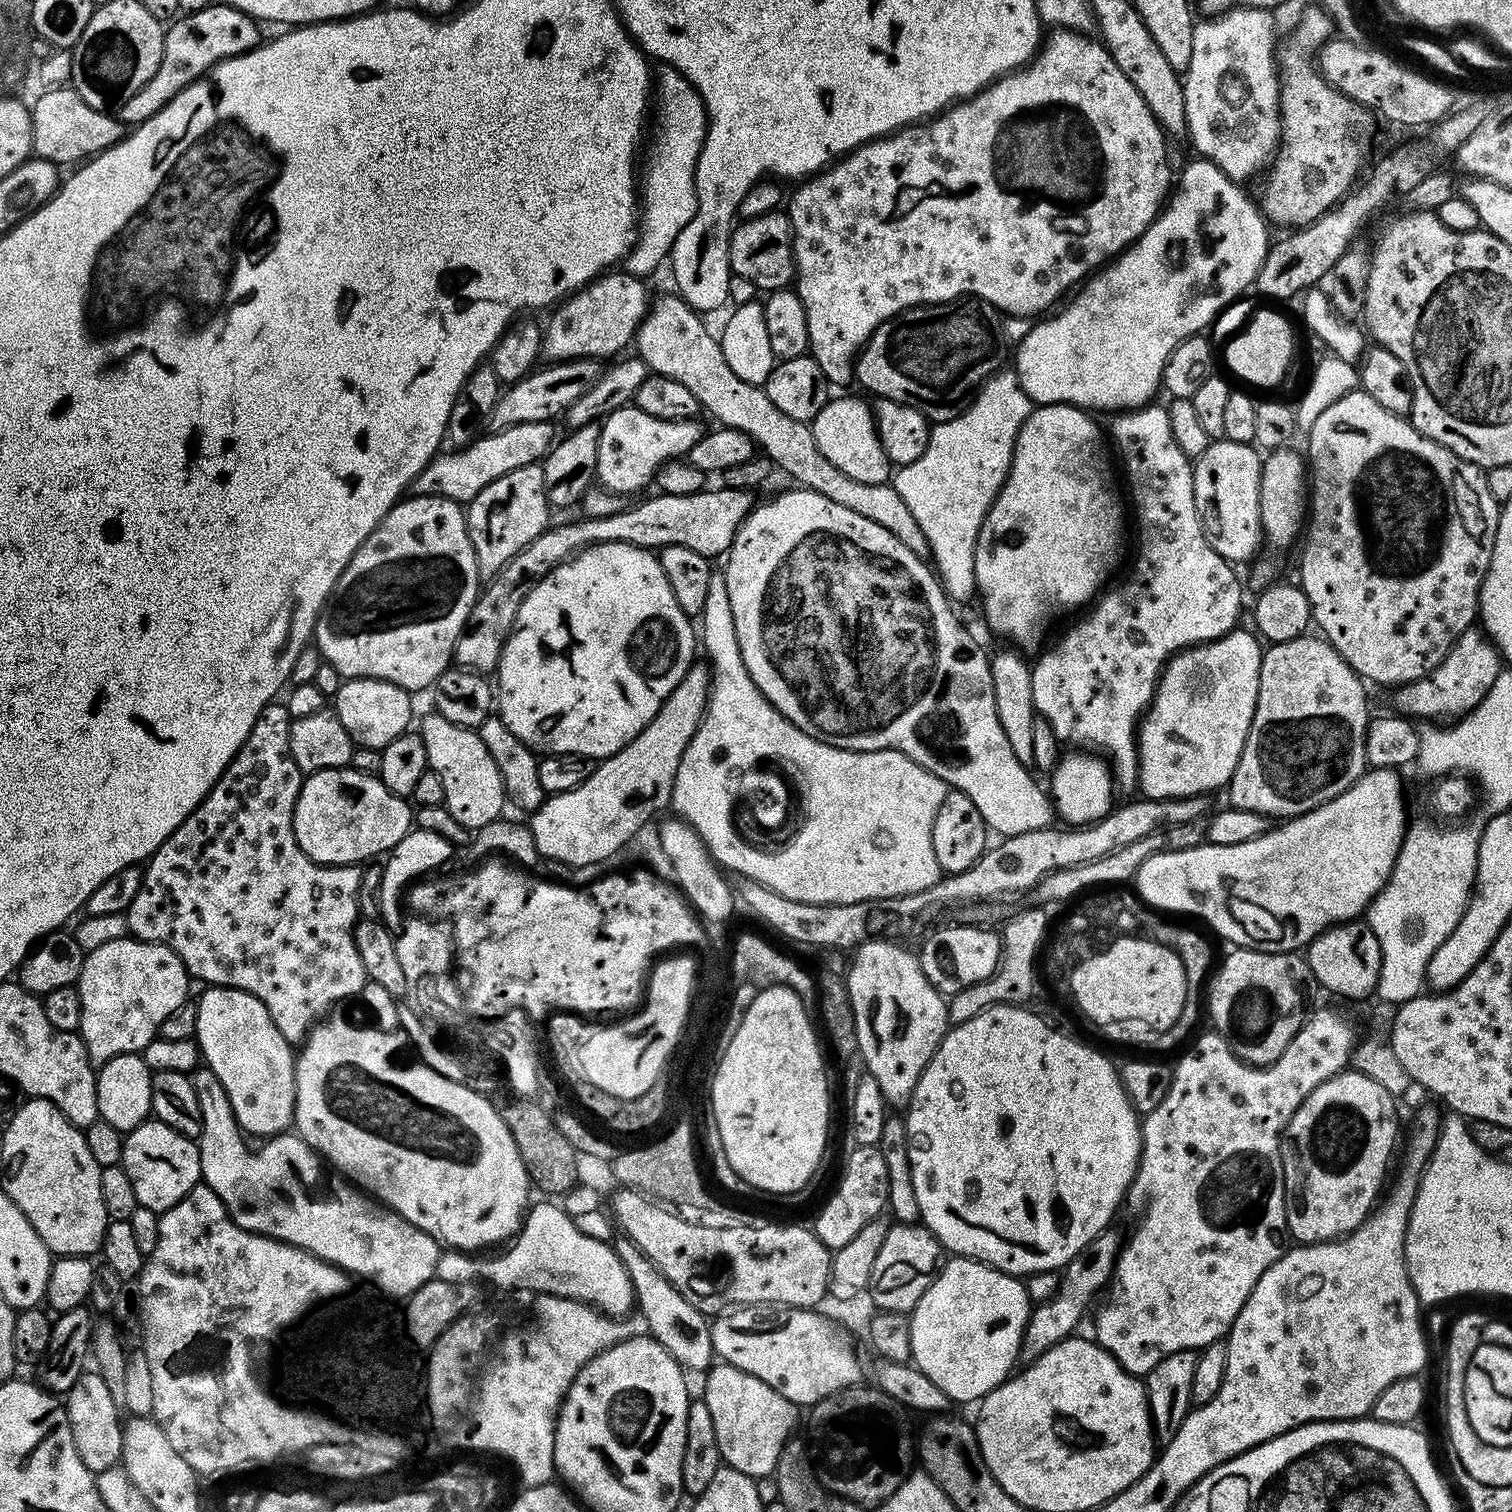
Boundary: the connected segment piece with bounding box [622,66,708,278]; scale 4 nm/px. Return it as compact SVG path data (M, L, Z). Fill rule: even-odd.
M671 66L661 67L661 72L657 71L654 76L654 120L656 116L656 137L652 140L652 157L648 160L648 169L643 169L642 179L638 184L638 235L636 238L636 243L633 244L631 252L624 257L622 261L623 271L628 272L631 276L638 276L641 278L648 278L648 275L659 266L660 263L667 261L669 259L670 253L672 251L672 243L678 238L678 234L686 226L686 222L690 222L690 218L694 218L696 213L696 163L698 162L698 154L702 150L704 145L704 139L708 133L708 115L704 109L704 103L702 98L696 93L695 88L693 88L692 83L690 83L681 72L676 71L675 68Z

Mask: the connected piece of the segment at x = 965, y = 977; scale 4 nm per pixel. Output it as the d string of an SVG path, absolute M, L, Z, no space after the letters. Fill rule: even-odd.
M955 923L949 928L933 927L927 933L929 936L925 938L924 945L918 948L922 974L926 974L928 981L946 998L957 996L973 984L991 978L1004 952L1004 941L999 931L988 926Z

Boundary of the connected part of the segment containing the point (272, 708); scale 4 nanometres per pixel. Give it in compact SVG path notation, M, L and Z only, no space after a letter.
M273 702L267 704L246 742L238 750L238 754L226 766L226 770L218 778L218 782L206 794L206 798L197 808L195 808L162 842L162 846L147 861L144 868L144 881L134 897L134 902L130 902L127 910L128 931L135 939L145 940L151 944L164 944L186 966L189 977L205 980L203 983L217 988L237 988L243 992L254 994L262 1006L270 1014L274 1026L286 1038L286 1042L293 1046L299 1045L304 1037L312 1030L312 1025L321 1018L329 1015L331 1004L336 1004L339 1000L344 1000L347 996L359 997L363 993L366 977L362 958L358 954L358 946L354 942L353 930L359 913L359 886L361 880L361 869L355 864L338 864L329 866L326 864L315 864L313 860L298 846L298 838L294 838L294 806L300 793L302 783L302 773L298 762L294 762L294 754L290 754L290 726L293 718L288 713L287 703Z

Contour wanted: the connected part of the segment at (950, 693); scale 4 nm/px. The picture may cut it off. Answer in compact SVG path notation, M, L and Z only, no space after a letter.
M799 486L793 487L793 492L784 492L781 496L776 496L773 500L768 500L765 504L757 503L753 507L752 512L745 518L740 529L736 532L736 537L732 543L732 547L726 553L726 561L728 565L722 568L724 581L726 582L726 590L730 593L730 610L734 610L734 630L738 634L738 646L742 650L742 662L746 662L746 670L750 670L750 678L754 678L754 686L758 686L758 690L762 690L765 698L772 703L780 713L785 716L798 730L802 730L806 734L810 734L810 738L818 738L822 742L826 742L835 748L845 748L851 752L900 752L903 756L909 756L915 764L920 764L928 772L933 772L939 780L944 781L949 789L957 792L964 792L966 798L970 798L970 802L974 802L974 806L978 806L978 814L982 814L982 818L988 823L989 829L993 833L1000 832L1001 837L1013 836L1014 834L1026 834L1030 830L1042 830L1049 827L1054 820L1053 798L1047 791L1040 789L1040 784L1035 780L1037 777L1022 762L1018 762L1018 758L1014 758L1014 750L1010 750L1010 742L1006 742L1006 734L1002 734L1002 722L998 722L998 710L994 710L994 682L990 678L990 656L980 649L980 644L960 625L960 620L956 617L954 609L948 605L948 600L944 597L946 592L945 585L941 584L937 573L931 567L924 565L925 561L921 557L914 554L914 550L910 550L906 546L902 546L902 542L898 542L898 538L894 538L894 534L890 534L890 530L886 530L882 526L878 526L878 522L870 522L870 518L862 518L862 514L854 514L854 510L846 510L846 506L838 506L838 502L830 502L830 498L826 498L822 494L812 492L808 488Z

